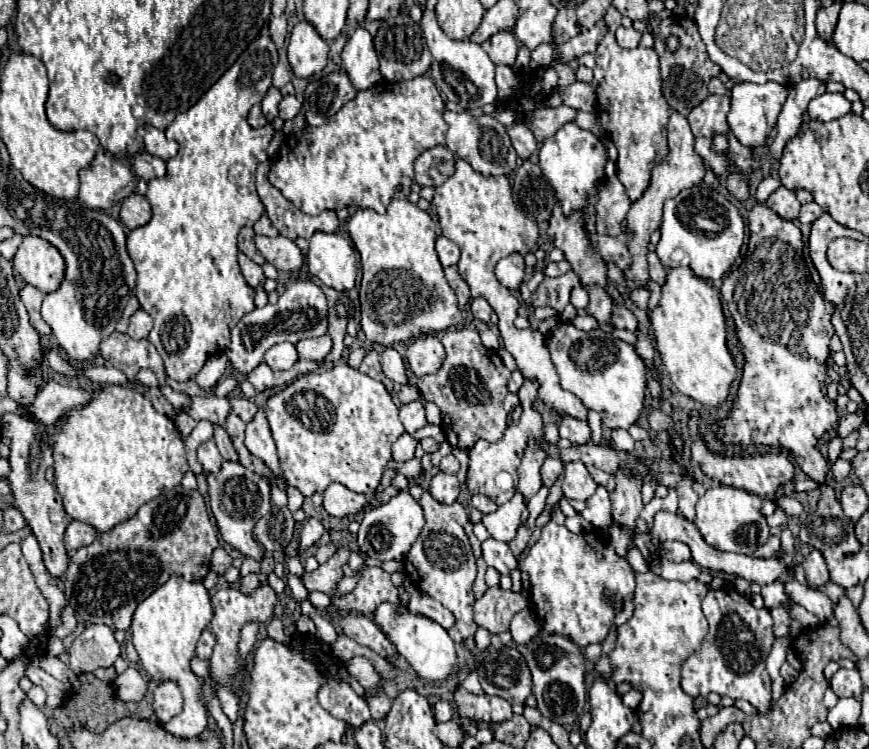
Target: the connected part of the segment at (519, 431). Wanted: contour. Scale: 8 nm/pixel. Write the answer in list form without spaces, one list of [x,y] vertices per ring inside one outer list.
[[[525,380],[525,384],[519,390],[519,398],[521,398],[521,406],[523,406],[523,414],[521,414],[519,422],[509,424],[509,428],[505,430],[505,434],[499,442],[493,444],[493,442],[487,442],[487,440],[479,440],[469,450],[469,472],[467,472],[467,490],[469,490],[469,494],[477,494],[477,492],[485,494],[493,502],[497,502],[499,506],[505,504],[507,500],[511,500],[511,496],[515,494],[517,468],[521,464],[525,444],[527,444],[529,438],[541,438],[543,436],[543,420],[541,420],[539,412],[533,410],[537,390],[539,390],[537,380]]]

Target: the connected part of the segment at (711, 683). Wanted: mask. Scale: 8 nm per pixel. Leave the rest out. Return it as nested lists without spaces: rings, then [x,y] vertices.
[[[709,590],[703,598],[703,614],[709,622],[709,632],[703,638],[701,648],[693,652],[681,666],[683,692],[693,698],[703,698],[707,692],[731,696],[733,700],[741,698],[751,702],[759,714],[767,714],[773,708],[773,698],[765,660],[775,640],[769,610],[753,608],[749,598],[735,590]]]

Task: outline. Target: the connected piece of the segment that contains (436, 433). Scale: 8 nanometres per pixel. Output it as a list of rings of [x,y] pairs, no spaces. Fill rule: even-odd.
[[[427,424],[423,428],[417,430],[413,434],[413,437],[417,441],[420,441],[421,439],[426,438],[426,437],[433,437],[438,442],[443,442],[446,440],[445,433],[443,432],[441,426],[435,426],[431,424]]]

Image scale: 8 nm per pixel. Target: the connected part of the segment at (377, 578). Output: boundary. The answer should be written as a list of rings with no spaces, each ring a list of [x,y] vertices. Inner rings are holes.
[[[365,566],[359,572],[359,582],[355,590],[343,598],[331,598],[331,604],[327,608],[329,614],[345,614],[345,612],[359,612],[365,616],[371,616],[375,608],[381,602],[397,602],[397,588],[391,582],[391,576],[383,572],[381,568],[369,568]]]

